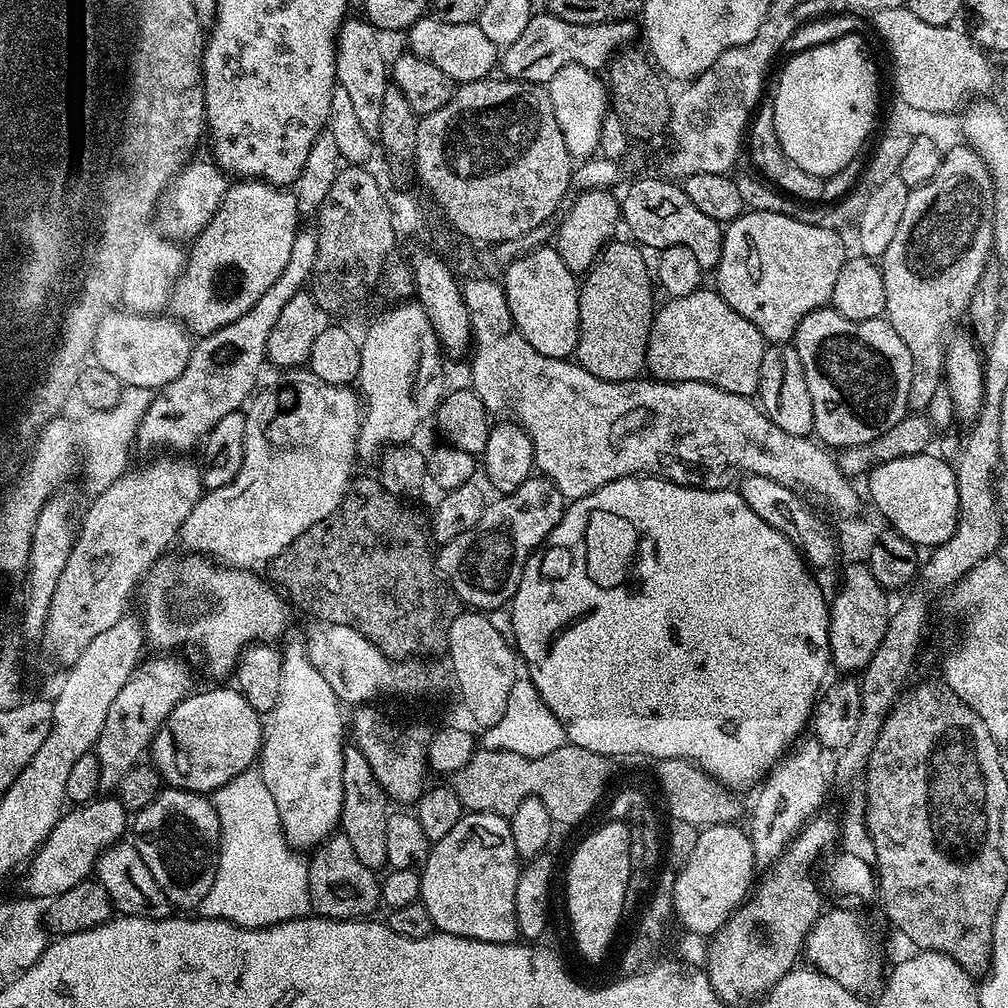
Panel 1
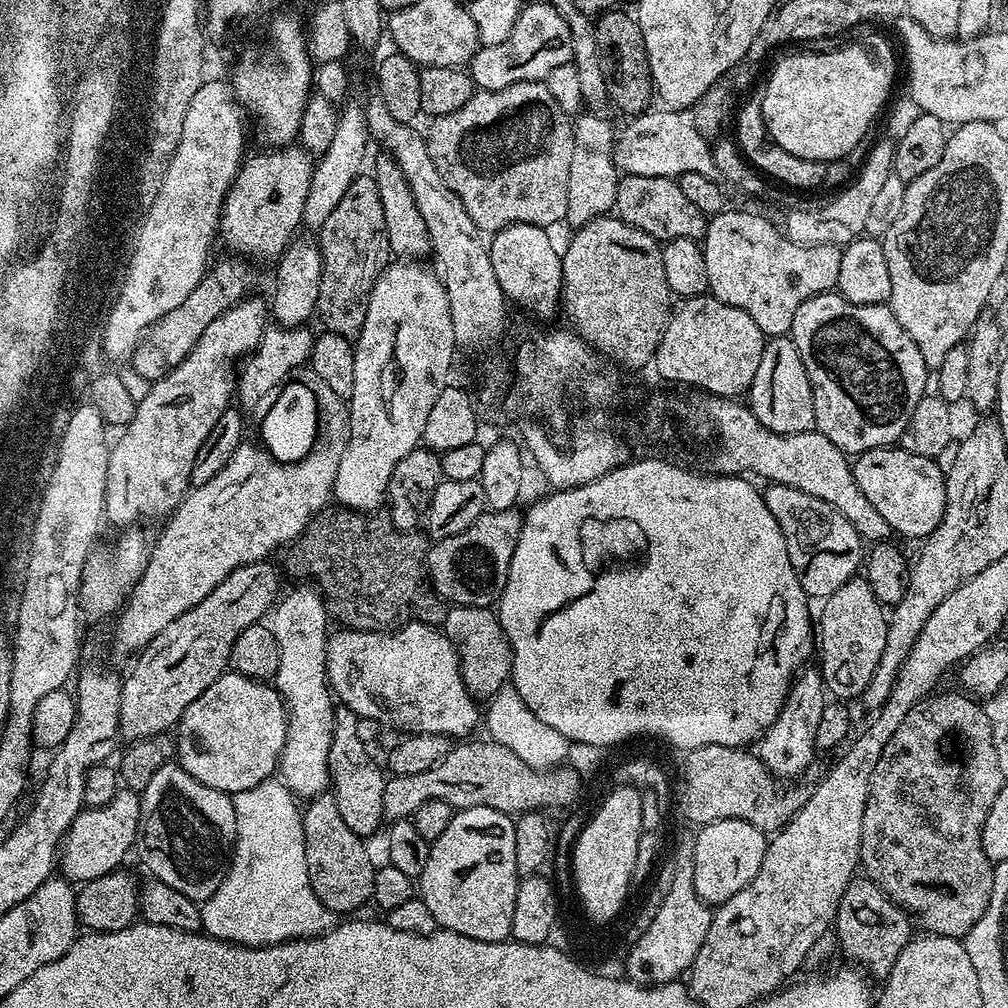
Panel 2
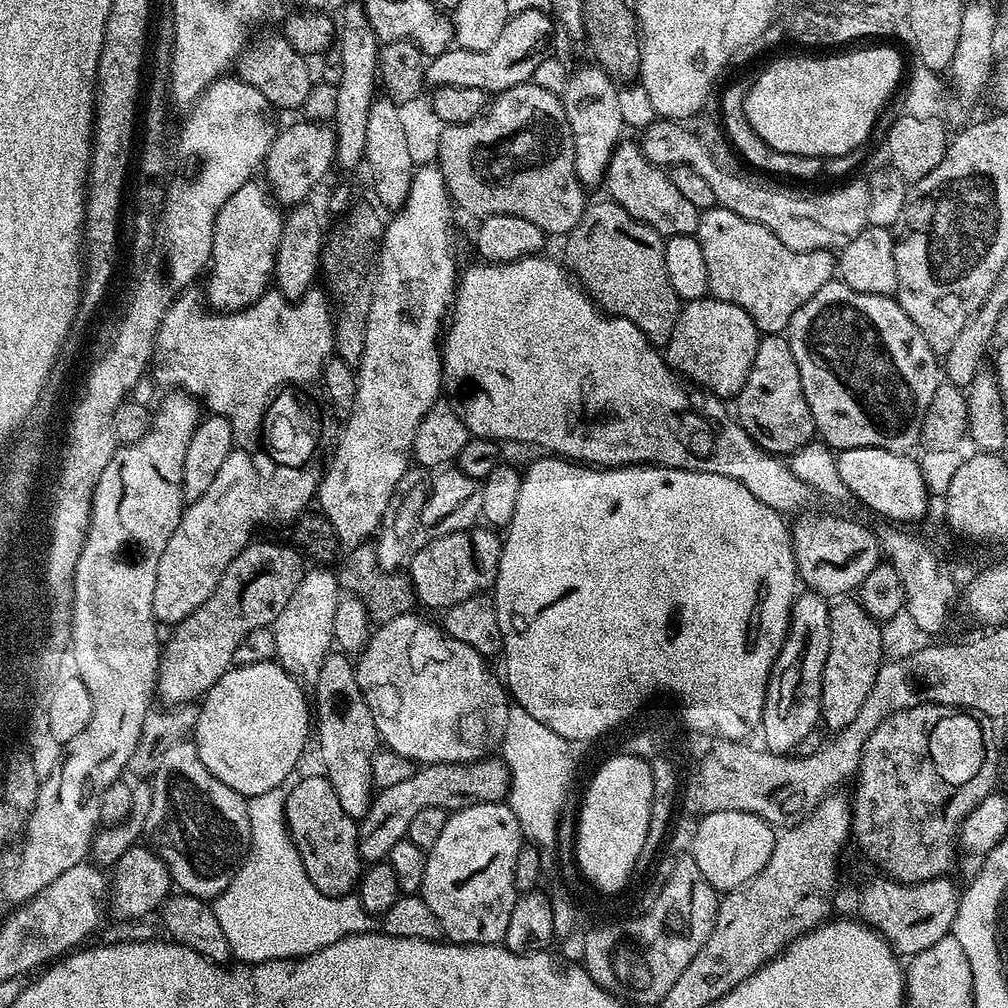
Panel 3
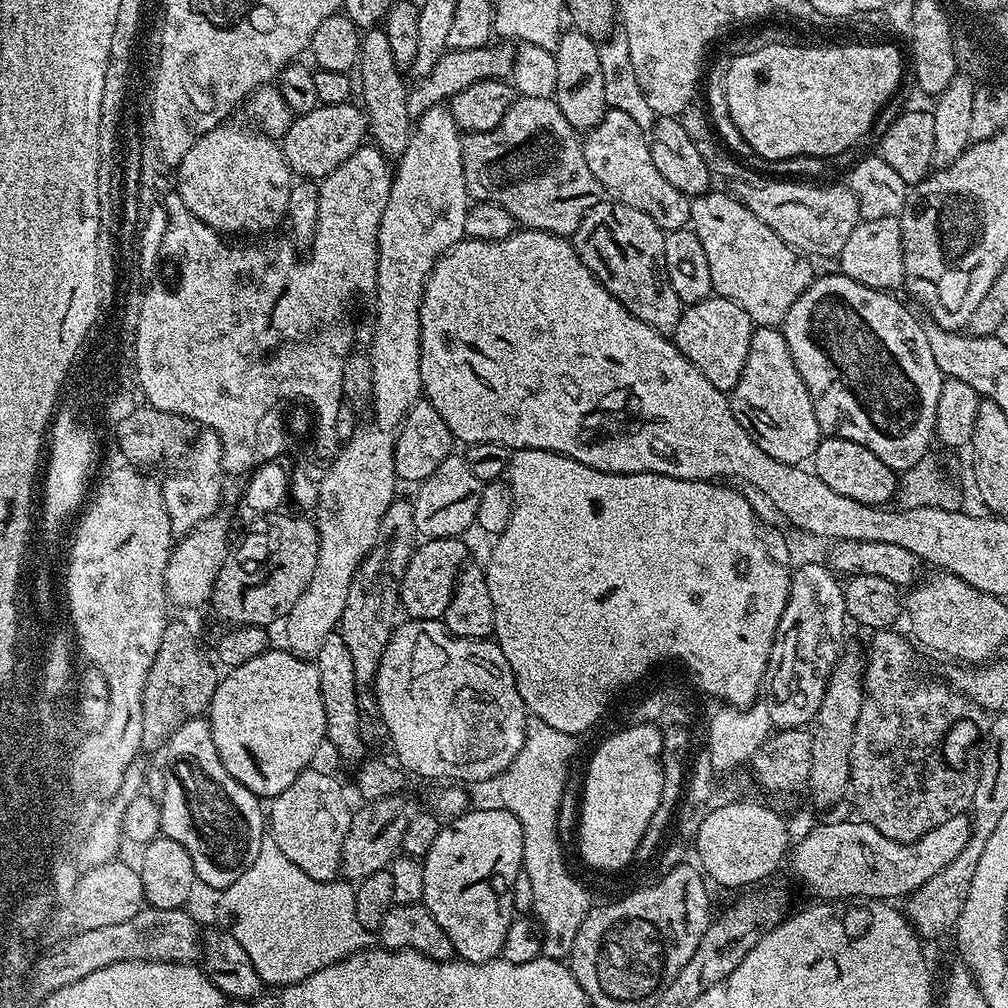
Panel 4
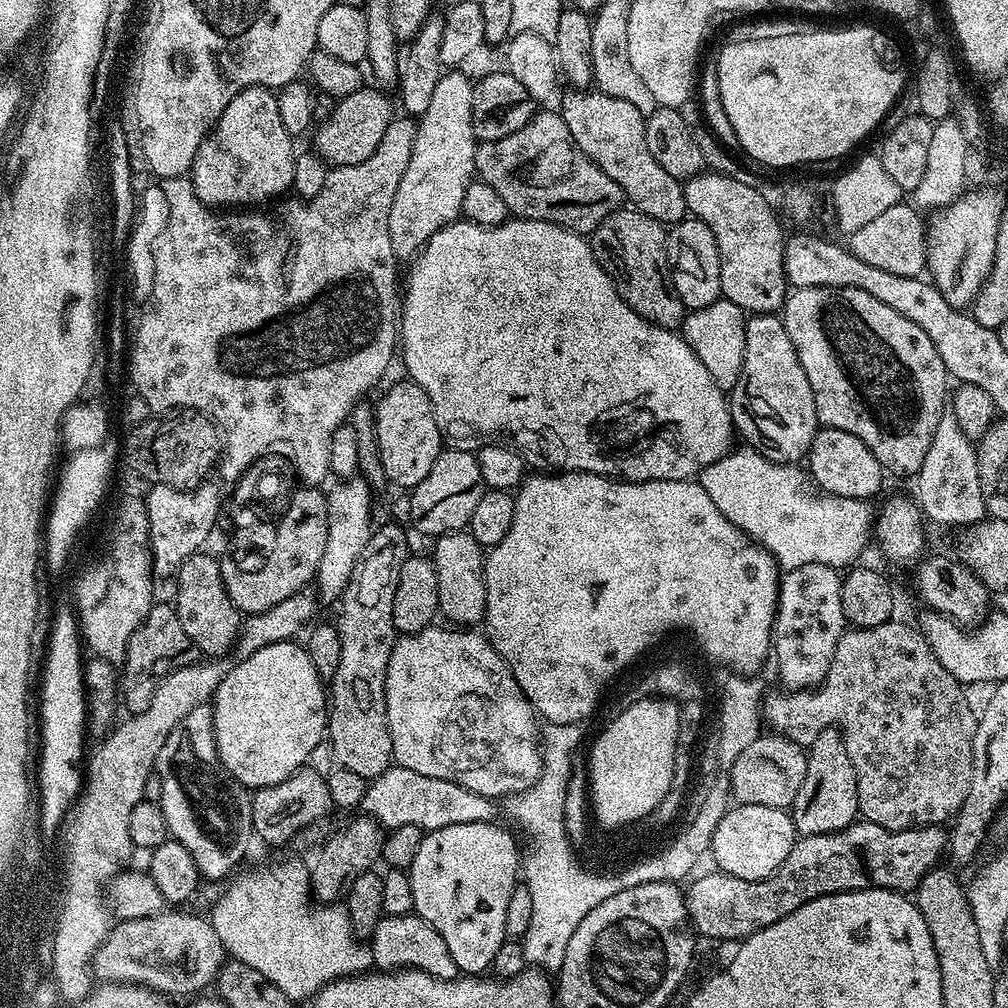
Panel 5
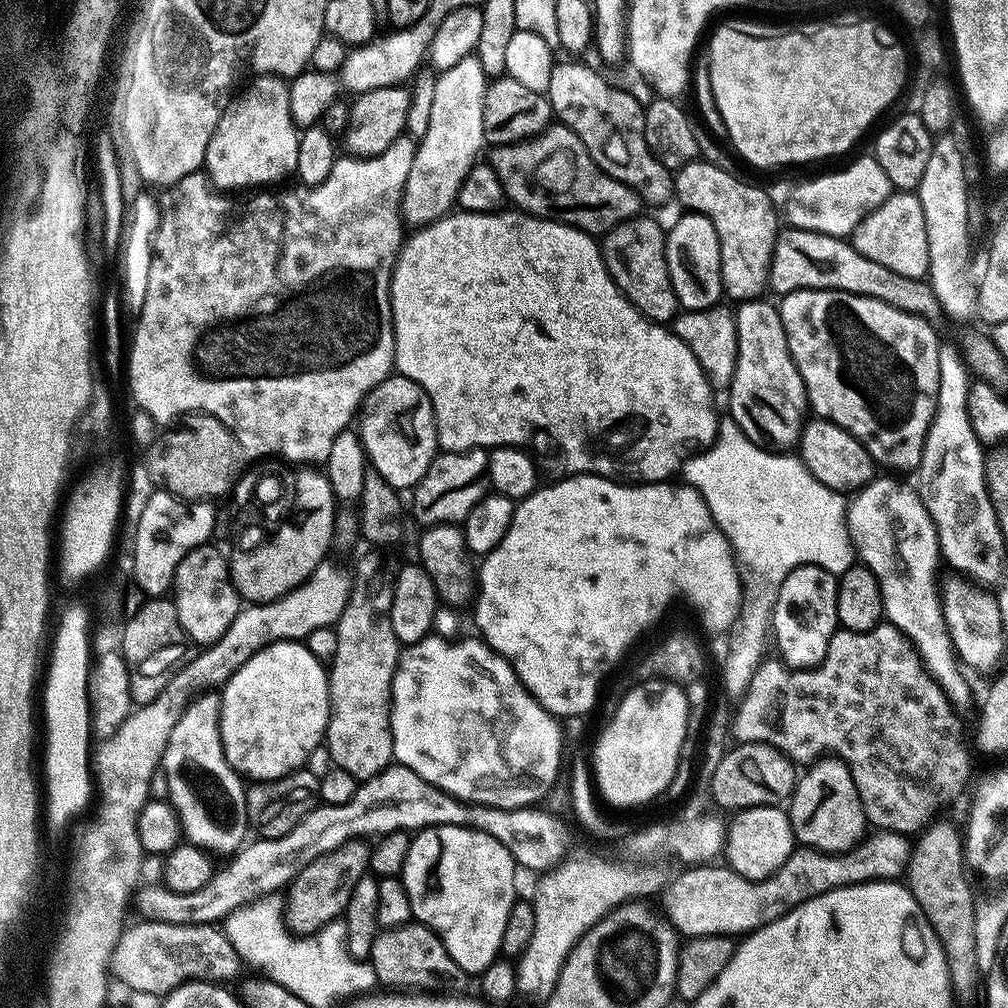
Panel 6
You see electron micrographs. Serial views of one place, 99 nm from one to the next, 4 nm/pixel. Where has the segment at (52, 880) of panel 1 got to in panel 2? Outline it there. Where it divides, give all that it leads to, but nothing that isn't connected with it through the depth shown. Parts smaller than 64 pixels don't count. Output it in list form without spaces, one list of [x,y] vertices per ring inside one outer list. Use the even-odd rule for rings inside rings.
[[[120,788],[105,806],[81,809],[68,827],[60,851],[61,875],[74,884],[93,881],[117,871],[139,837],[140,796],[132,789]]]

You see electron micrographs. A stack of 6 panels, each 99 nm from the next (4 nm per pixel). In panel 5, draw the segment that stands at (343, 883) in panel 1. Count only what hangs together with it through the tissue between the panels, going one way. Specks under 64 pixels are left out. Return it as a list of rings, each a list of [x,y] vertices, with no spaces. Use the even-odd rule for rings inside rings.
[[[301,770],[274,786],[255,789],[252,797],[252,830],[268,844],[284,844],[300,832],[300,824],[312,824],[320,820],[334,805],[330,798],[328,781],[316,772]]]

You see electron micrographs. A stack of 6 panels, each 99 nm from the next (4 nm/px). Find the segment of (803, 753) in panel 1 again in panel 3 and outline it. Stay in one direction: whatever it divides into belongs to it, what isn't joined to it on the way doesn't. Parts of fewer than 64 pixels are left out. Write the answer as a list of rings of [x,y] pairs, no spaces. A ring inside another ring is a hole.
[[[811,590],[801,591],[792,604],[788,636],[768,676],[768,693],[760,719],[764,732],[762,744],[769,752],[791,753],[821,723],[822,674],[826,654],[830,654],[831,613],[829,601]]]

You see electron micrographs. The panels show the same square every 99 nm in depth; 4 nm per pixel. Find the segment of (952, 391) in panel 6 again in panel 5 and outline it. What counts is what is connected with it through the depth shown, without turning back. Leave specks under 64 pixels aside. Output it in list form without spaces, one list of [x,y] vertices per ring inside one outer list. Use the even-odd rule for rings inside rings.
[[[950,414],[941,416],[938,422],[938,430],[934,430],[934,438],[930,442],[930,450],[926,450],[926,458],[914,477],[916,483],[915,503],[921,513],[929,521],[941,524],[944,528],[956,528],[963,530],[973,524],[979,524],[985,519],[984,499],[982,498],[982,482],[978,482],[978,462],[976,461],[976,444],[962,434],[962,426]]]

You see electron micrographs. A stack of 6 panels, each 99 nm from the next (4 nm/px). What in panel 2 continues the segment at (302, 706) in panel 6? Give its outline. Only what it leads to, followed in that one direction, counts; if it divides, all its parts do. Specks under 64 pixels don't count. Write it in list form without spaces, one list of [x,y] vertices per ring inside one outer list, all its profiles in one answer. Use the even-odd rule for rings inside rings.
[[[226,670],[210,686],[206,686],[206,690],[202,690],[202,694],[198,698],[194,698],[194,702],[190,702],[190,706],[186,706],[186,710],[182,714],[182,718],[178,725],[178,731],[174,736],[176,741],[176,756],[178,757],[180,767],[187,770],[194,778],[198,778],[198,782],[202,782],[206,786],[210,786],[219,792],[235,794],[242,790],[250,790],[250,786],[258,786],[263,780],[273,779],[274,773],[277,771],[280,762],[280,755],[284,749],[287,733],[288,708],[284,705],[284,697],[281,696],[279,690],[271,683],[263,680],[251,680],[248,676]]]

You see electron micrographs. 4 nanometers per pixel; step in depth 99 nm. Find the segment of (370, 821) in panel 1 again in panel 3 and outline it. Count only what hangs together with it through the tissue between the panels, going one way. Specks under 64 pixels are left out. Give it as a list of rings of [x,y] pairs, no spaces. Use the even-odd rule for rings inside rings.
[[[333,650],[322,662],[314,682],[314,740],[320,743],[322,774],[334,786],[342,810],[357,822],[363,820],[372,805],[374,785],[370,762],[378,751],[374,713],[358,686],[355,663],[343,651]]]

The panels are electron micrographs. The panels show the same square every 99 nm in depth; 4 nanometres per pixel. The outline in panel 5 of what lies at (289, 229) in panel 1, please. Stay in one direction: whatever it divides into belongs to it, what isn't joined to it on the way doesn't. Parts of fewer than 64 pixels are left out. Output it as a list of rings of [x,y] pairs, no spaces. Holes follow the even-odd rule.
[[[371,86],[358,89],[354,94],[335,101],[332,113],[315,129],[316,144],[314,150],[329,166],[341,168],[366,162],[378,150],[378,142],[391,126],[394,119],[392,104],[380,92],[375,92]]]

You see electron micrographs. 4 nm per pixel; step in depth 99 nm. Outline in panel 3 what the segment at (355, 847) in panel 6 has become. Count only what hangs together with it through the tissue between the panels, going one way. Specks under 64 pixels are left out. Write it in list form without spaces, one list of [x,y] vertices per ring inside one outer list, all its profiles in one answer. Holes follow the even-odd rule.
[[[485,758],[469,764],[425,764],[417,767],[410,778],[379,789],[373,795],[370,810],[358,824],[361,861],[383,861],[394,845],[407,837],[410,821],[420,811],[426,810],[426,806],[459,810],[475,804],[499,804],[508,795],[509,783],[508,768],[500,758]]]

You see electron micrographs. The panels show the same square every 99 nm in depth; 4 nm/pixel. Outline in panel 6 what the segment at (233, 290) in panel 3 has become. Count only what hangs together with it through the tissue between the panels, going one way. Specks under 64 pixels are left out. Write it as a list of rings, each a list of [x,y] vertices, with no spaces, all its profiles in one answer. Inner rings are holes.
[[[260,74],[255,79],[237,100],[235,97],[225,108],[210,138],[210,146],[206,146],[203,171],[220,190],[260,190],[265,186],[276,186],[272,184],[291,177],[298,166],[300,132],[292,120],[289,81],[271,74]]]

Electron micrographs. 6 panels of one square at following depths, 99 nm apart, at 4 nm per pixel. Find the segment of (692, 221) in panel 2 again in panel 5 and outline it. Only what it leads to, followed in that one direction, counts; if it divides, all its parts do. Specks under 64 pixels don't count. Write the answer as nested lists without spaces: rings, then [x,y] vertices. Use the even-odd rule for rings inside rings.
[[[568,90],[564,97],[559,97],[560,105],[558,111],[560,116],[566,122],[574,142],[585,154],[591,158],[596,165],[604,171],[607,176],[614,178],[618,186],[624,192],[625,201],[635,211],[646,214],[654,218],[658,223],[671,226],[678,223],[679,220],[685,219],[688,207],[684,197],[684,186],[681,181],[676,180],[662,166],[658,166],[654,154],[650,154],[650,146],[646,146],[646,130],[644,129],[645,117],[638,112],[637,107],[632,106],[620,98],[610,97],[597,90]]]

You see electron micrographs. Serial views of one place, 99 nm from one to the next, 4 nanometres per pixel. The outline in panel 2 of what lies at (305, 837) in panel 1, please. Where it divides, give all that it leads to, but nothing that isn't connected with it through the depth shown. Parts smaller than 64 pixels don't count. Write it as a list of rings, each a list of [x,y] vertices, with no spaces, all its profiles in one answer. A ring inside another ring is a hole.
[[[296,586],[286,596],[270,613],[270,627],[280,651],[274,686],[288,708],[288,733],[280,755],[278,776],[297,797],[311,798],[327,793],[330,788],[328,759],[336,725],[334,693],[328,682],[330,613],[315,587]]]

